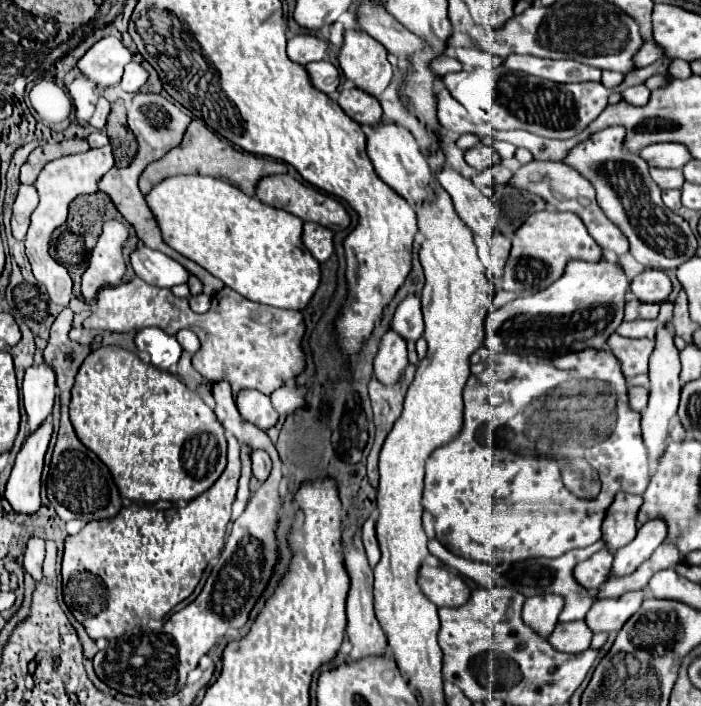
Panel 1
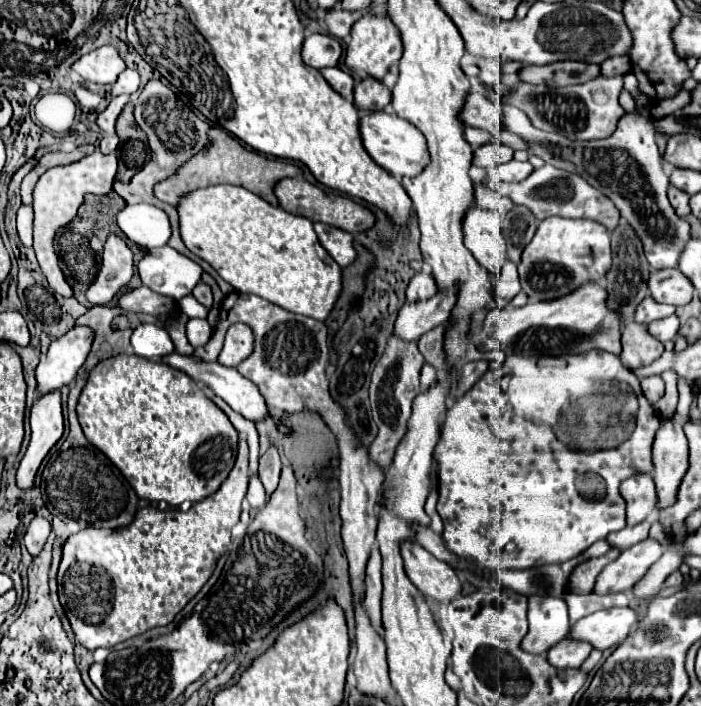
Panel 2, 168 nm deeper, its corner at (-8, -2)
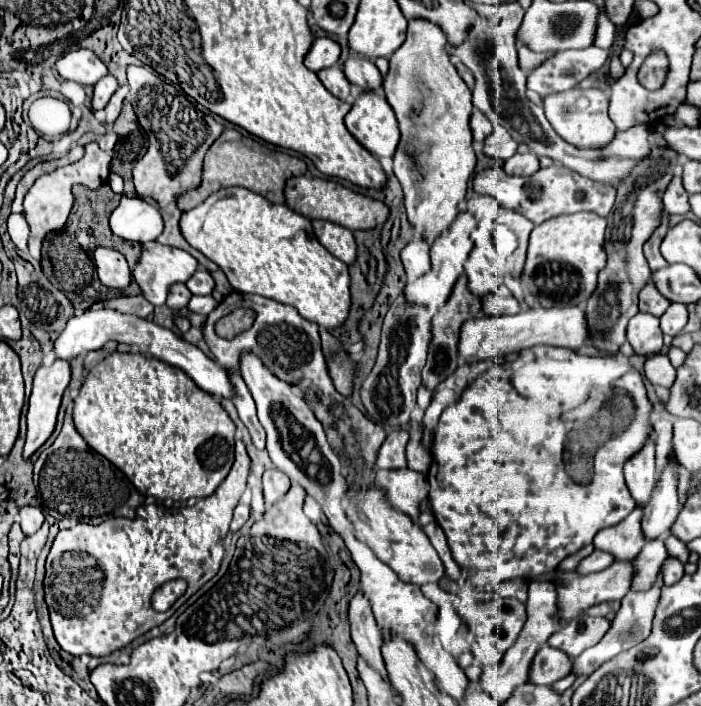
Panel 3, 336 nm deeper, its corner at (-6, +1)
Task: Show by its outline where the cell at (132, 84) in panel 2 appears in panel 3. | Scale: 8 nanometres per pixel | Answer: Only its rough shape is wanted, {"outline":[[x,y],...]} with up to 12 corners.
{"outline":[[113,75],[103,77],[93,89],[93,111],[101,111],[117,89]]}

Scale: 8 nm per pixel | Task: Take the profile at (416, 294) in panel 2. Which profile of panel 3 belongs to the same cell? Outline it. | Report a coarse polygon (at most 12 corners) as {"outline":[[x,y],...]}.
{"outline":[[415,235],[401,251],[411,279],[429,271],[427,239]]}

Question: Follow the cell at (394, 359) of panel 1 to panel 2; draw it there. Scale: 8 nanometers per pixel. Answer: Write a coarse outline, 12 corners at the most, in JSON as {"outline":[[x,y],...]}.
{"outline":[[455,294],[405,304],[393,336],[415,342],[445,324]]}

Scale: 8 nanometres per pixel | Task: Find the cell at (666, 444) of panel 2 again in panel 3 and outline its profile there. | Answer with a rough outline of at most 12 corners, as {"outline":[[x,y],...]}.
{"outline":[[675,453],[643,507],[645,541],[663,539],[675,523]]}

